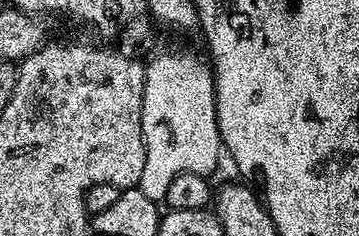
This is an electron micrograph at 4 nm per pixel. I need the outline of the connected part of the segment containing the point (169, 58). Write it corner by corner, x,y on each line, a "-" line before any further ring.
161,52
145,64
141,111
145,161
143,178
139,178
137,187
152,200
164,201
167,186
179,174
212,177
221,156
223,160
217,125
217,87
213,85
210,65
202,60
189,52

